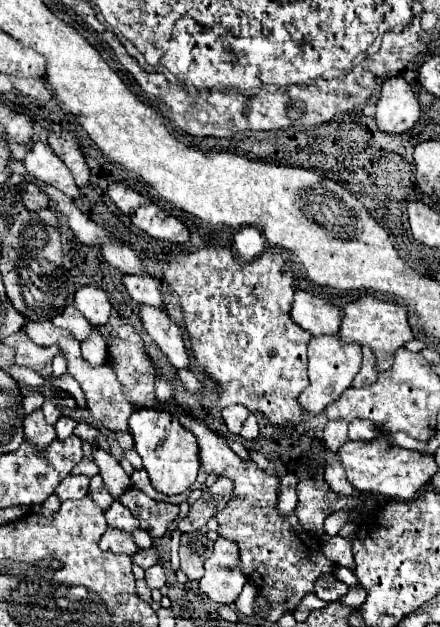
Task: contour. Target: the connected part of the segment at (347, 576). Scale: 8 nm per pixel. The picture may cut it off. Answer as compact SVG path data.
M338 566L338 568L334 571L334 576L338 580L346 583L348 586L359 586L359 582L355 573L348 568Z

